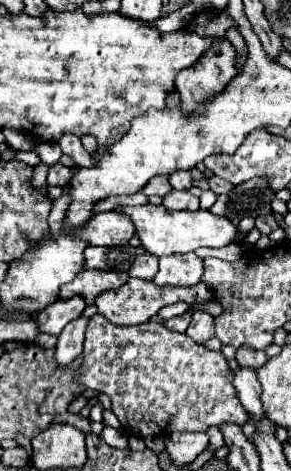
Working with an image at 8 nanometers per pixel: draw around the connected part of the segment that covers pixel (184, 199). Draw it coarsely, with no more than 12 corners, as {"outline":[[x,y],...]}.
{"outline":[[172,190],[164,202],[172,210],[198,210],[198,198]]}

